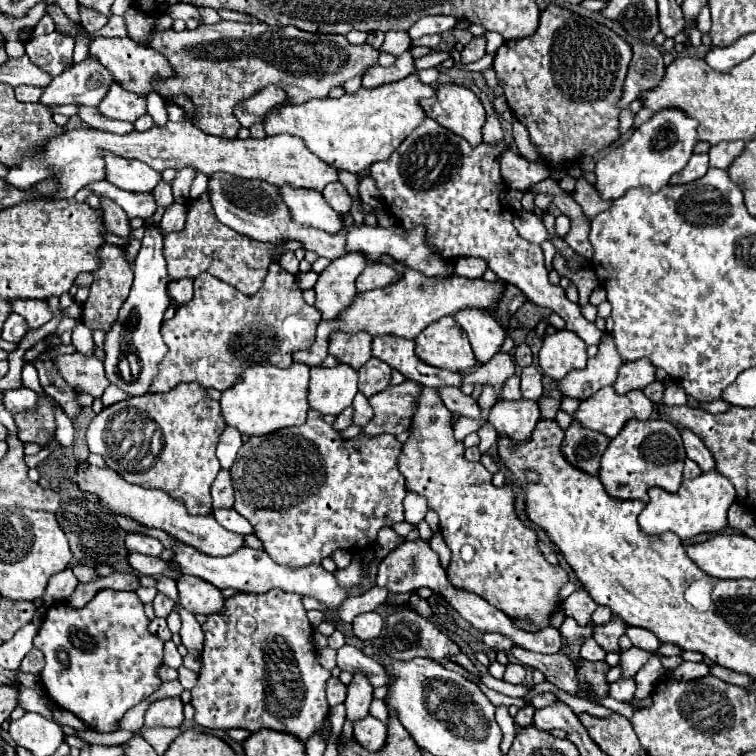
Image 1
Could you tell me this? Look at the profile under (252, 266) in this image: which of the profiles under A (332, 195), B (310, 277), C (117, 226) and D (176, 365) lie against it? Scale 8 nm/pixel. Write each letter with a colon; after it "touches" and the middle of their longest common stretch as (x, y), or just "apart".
A: apart
B: apart
C: apart
D: touches (234, 286)

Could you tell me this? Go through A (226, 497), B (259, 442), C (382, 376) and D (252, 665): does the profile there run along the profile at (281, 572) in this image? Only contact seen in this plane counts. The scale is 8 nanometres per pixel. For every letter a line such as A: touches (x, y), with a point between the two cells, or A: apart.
A: apart
B: touches (287, 565)
C: apart
D: touches (272, 589)

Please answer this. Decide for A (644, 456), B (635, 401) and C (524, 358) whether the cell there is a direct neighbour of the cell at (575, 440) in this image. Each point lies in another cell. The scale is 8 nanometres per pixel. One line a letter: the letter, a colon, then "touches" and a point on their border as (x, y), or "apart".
A: touches (600, 457)
B: touches (591, 430)
C: apart

